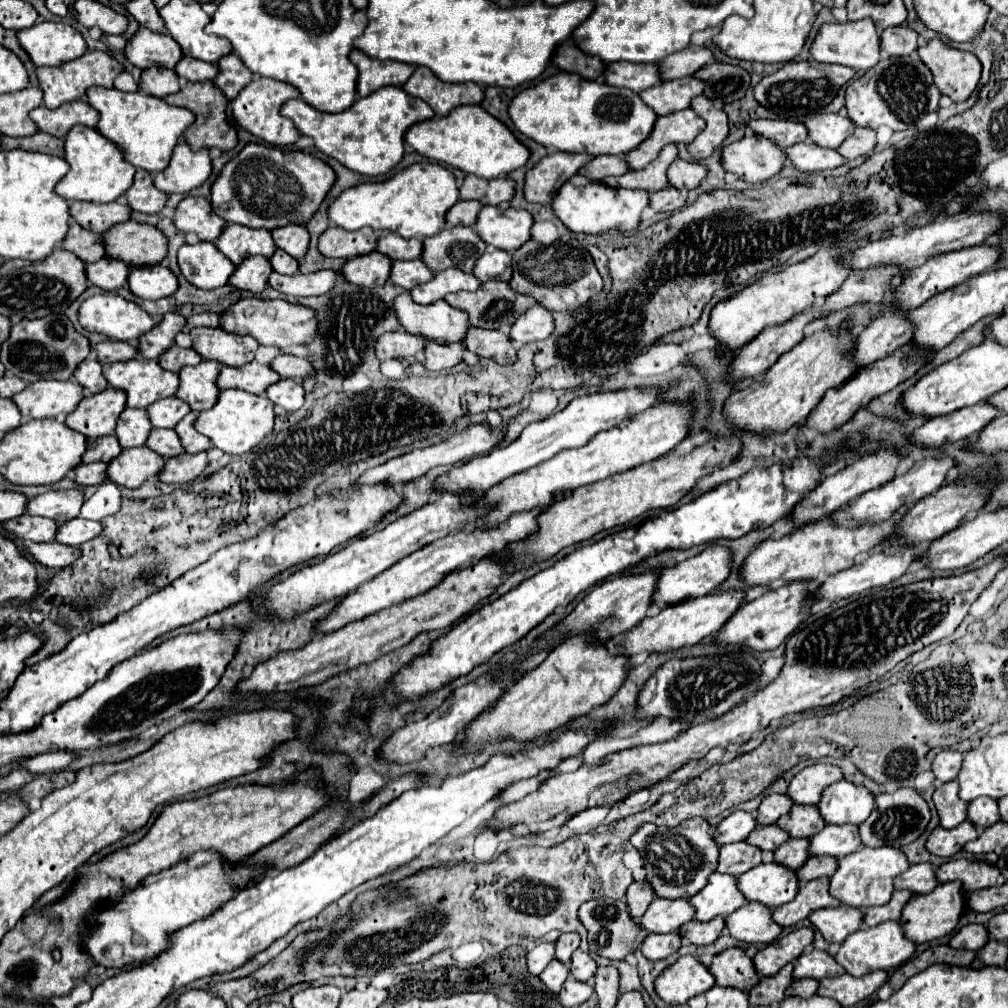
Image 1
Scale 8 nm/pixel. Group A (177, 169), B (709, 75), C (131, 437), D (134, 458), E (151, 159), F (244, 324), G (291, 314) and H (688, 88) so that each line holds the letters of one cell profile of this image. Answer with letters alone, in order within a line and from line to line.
A
B
C
D
E
F G
H

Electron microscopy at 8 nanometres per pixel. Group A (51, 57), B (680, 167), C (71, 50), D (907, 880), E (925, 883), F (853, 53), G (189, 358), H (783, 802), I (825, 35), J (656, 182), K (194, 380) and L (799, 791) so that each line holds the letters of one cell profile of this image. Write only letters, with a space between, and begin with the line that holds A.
A C
B
D E
F I
G
H
J
K
L

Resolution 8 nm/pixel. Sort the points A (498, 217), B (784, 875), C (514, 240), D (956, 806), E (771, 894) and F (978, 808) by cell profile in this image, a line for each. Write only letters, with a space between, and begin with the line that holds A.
A C
B E
D
F

